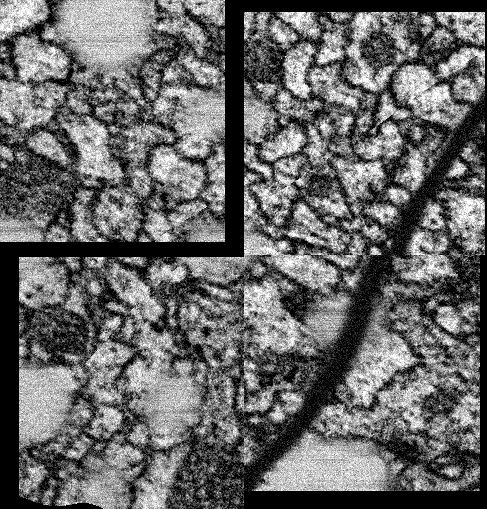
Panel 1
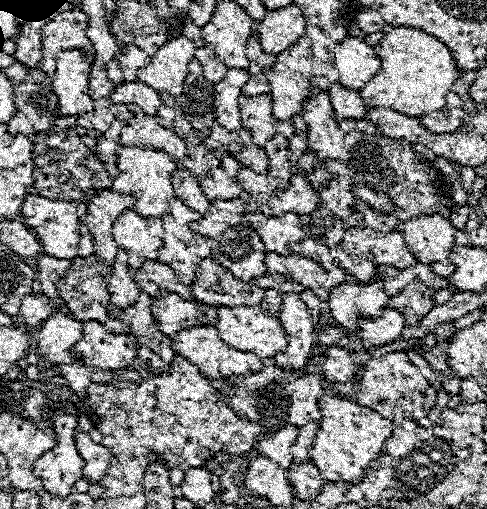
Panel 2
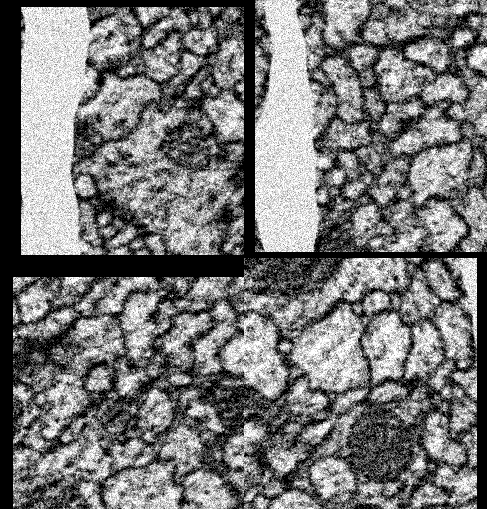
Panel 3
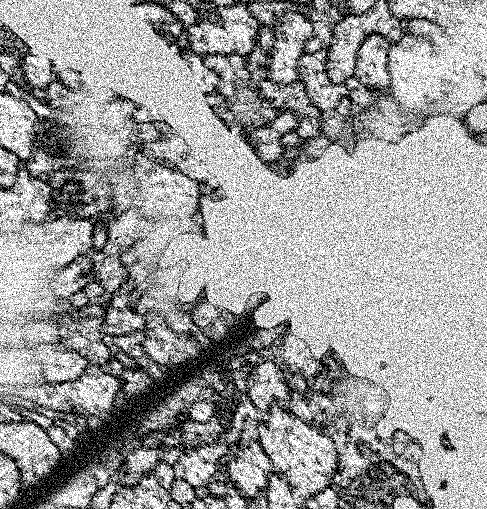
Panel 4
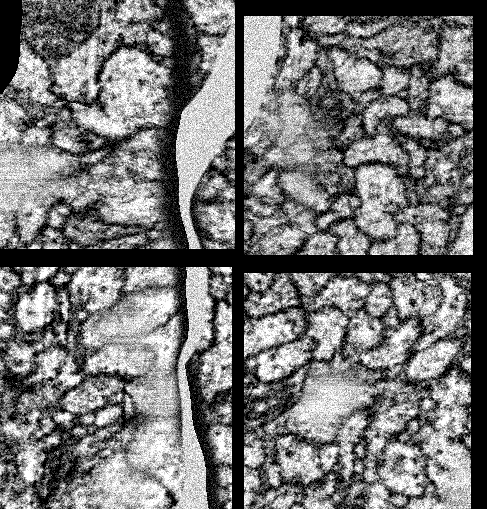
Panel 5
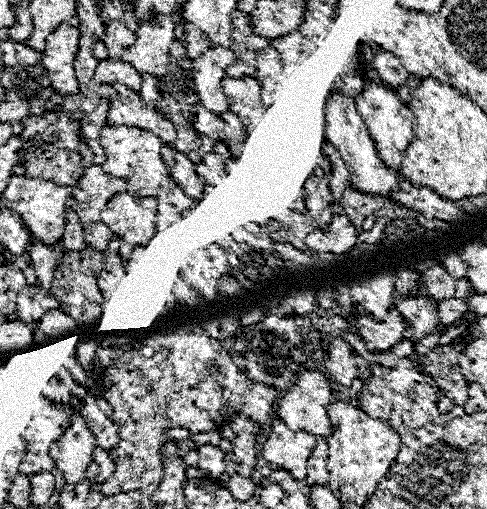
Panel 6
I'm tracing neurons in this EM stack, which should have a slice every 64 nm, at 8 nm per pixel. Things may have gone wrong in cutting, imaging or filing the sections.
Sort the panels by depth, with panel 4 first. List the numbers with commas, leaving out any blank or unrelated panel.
4, 3, 6, 2, 1, 5

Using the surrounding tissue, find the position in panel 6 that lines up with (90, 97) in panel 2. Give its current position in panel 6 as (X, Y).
(77, 80)

